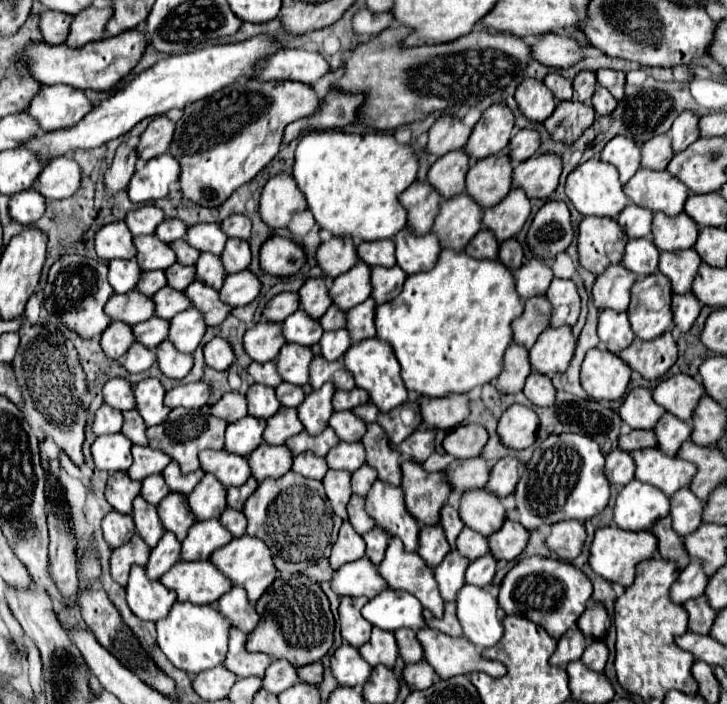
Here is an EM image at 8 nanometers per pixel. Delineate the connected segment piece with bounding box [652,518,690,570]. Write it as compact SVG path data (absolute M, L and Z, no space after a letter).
M670 518L658 520L652 526L652 534L658 540L658 554L666 560L672 560L678 566L678 570L690 562L690 558L682 546L682 538L670 526Z

